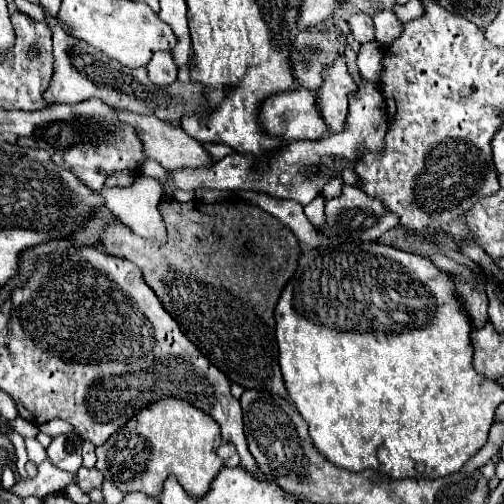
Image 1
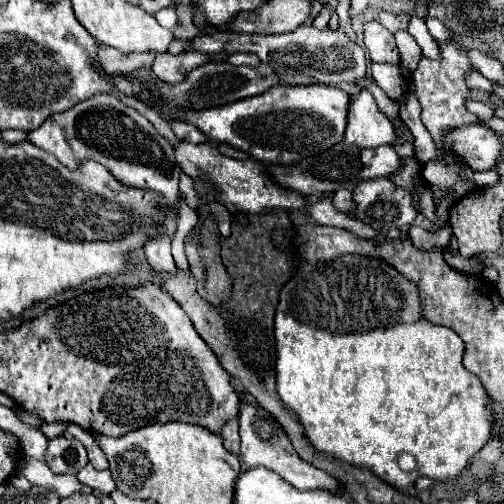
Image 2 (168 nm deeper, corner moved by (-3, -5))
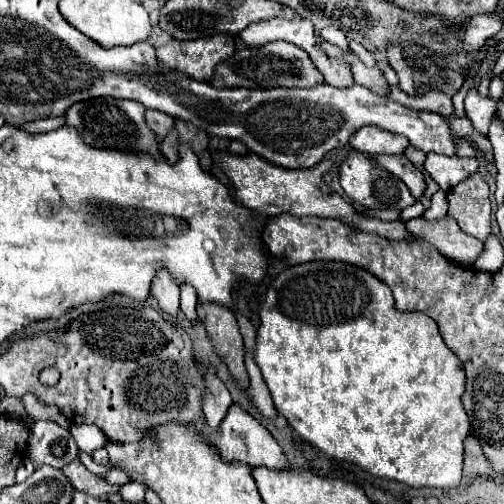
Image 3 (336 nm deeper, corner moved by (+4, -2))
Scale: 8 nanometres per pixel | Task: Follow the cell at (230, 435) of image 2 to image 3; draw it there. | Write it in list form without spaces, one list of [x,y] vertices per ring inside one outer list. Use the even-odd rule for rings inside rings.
[[[210,369],[206,371],[206,387],[208,387],[208,395],[204,399],[204,417],[208,427],[218,431],[224,415],[228,413],[228,407],[232,405],[232,397],[224,387],[224,383],[218,381],[214,371]]]

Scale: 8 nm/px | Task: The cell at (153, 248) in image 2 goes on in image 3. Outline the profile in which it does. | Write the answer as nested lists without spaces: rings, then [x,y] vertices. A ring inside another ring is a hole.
[[[158,269],[152,279],[152,293],[158,299],[160,311],[168,313],[170,317],[176,315],[180,307],[180,291],[176,287],[176,281],[168,269]]]

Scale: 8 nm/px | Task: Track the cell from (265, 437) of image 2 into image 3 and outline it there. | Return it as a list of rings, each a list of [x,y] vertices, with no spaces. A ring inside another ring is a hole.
[[[232,405],[228,409],[228,415],[224,417],[224,421],[220,425],[220,433],[208,429],[206,423],[202,425],[202,433],[208,437],[208,441],[212,445],[218,447],[224,461],[234,461],[236,459],[236,461],[242,461],[242,463],[246,463],[250,467],[268,467],[272,471],[290,469],[286,453],[282,451],[278,441],[272,437],[272,433],[260,421],[256,421],[250,413],[246,413],[240,405]]]

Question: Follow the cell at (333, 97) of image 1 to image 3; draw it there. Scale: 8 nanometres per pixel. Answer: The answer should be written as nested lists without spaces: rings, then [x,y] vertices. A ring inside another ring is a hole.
[[[366,125],[356,129],[356,133],[350,137],[350,147],[360,151],[360,153],[368,153],[368,155],[402,155],[404,149],[408,145],[406,137],[394,135],[390,131],[378,129],[374,125]]]

